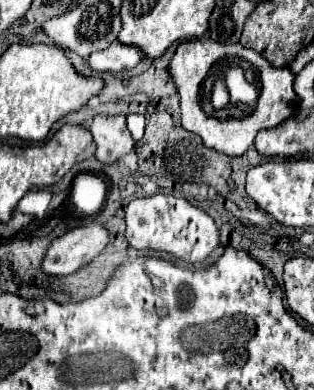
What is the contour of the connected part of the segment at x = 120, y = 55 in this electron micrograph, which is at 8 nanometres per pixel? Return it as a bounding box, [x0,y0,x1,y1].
[87,41,143,73]

